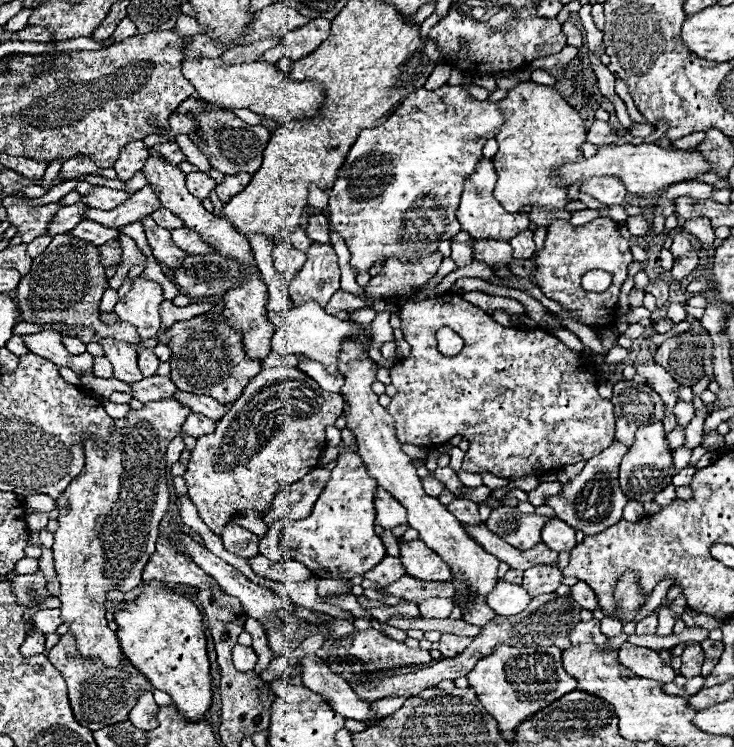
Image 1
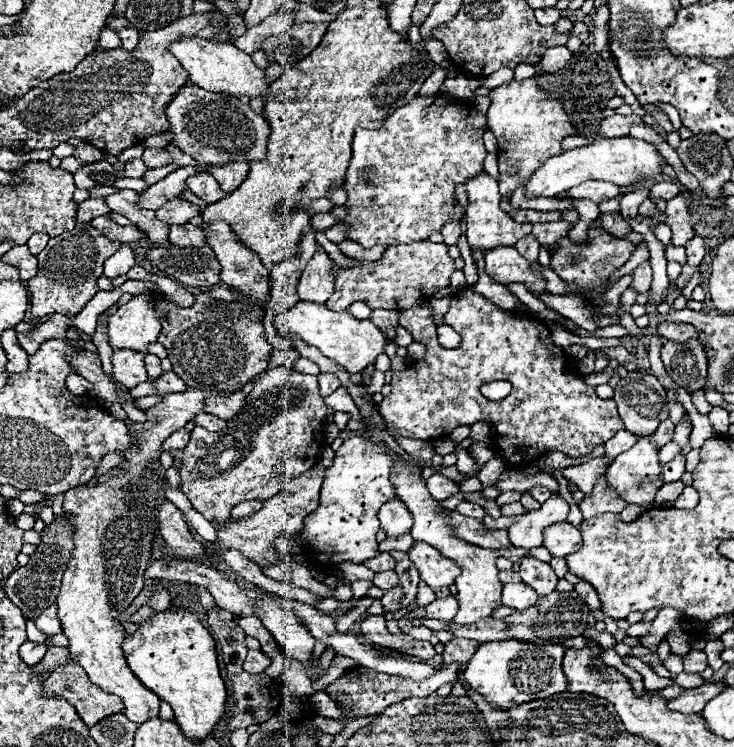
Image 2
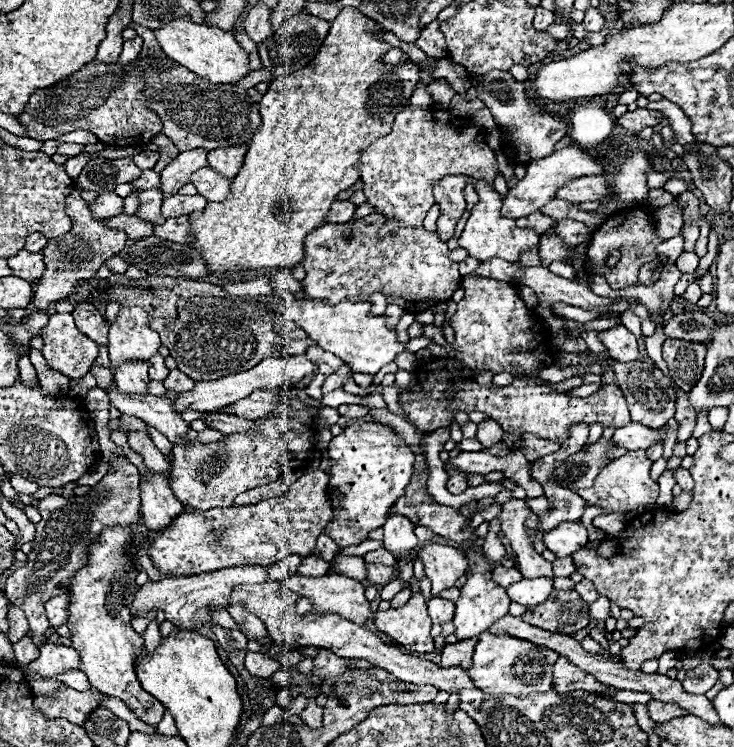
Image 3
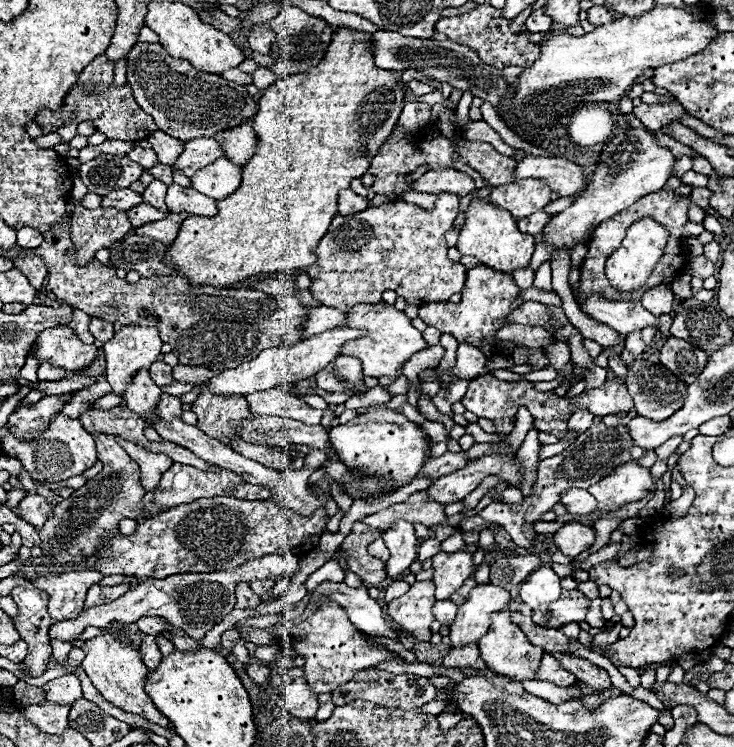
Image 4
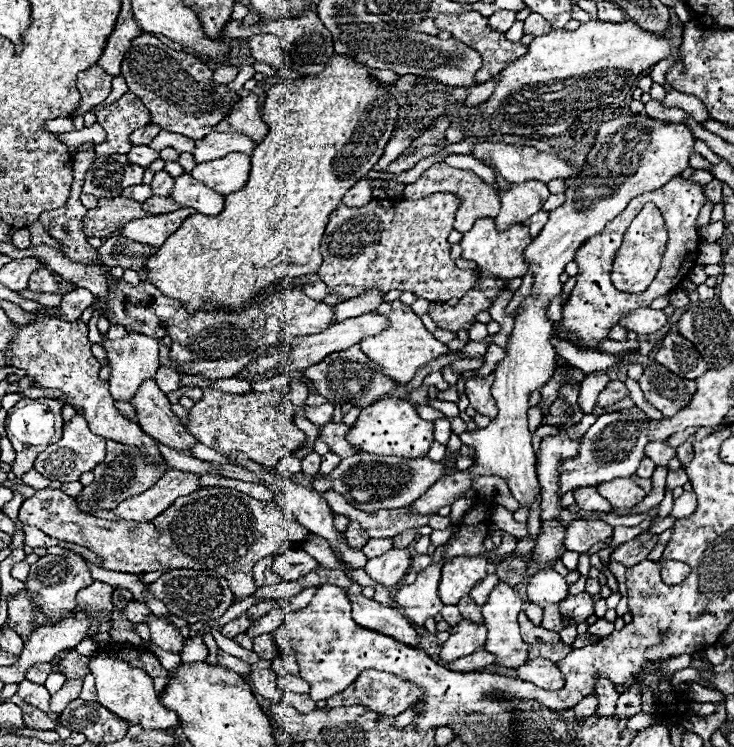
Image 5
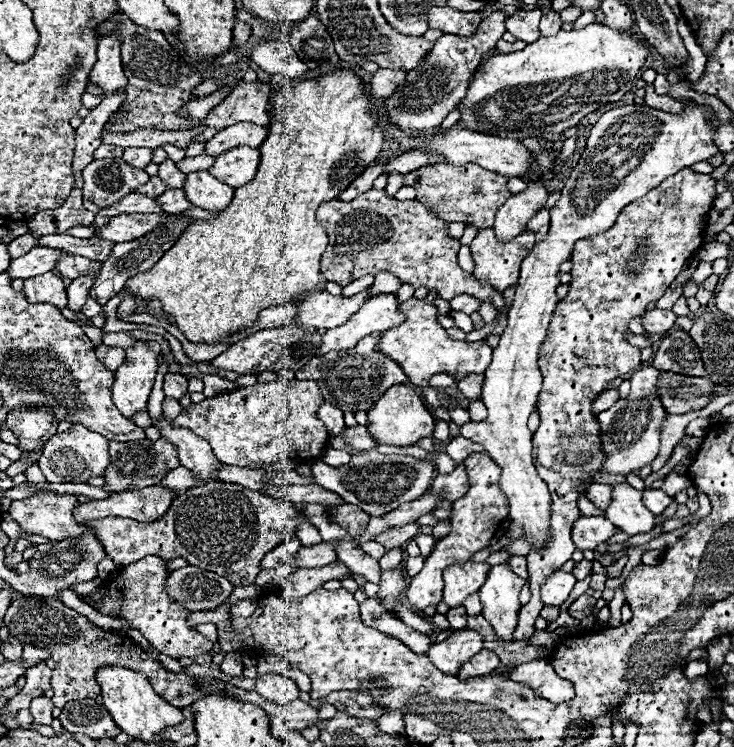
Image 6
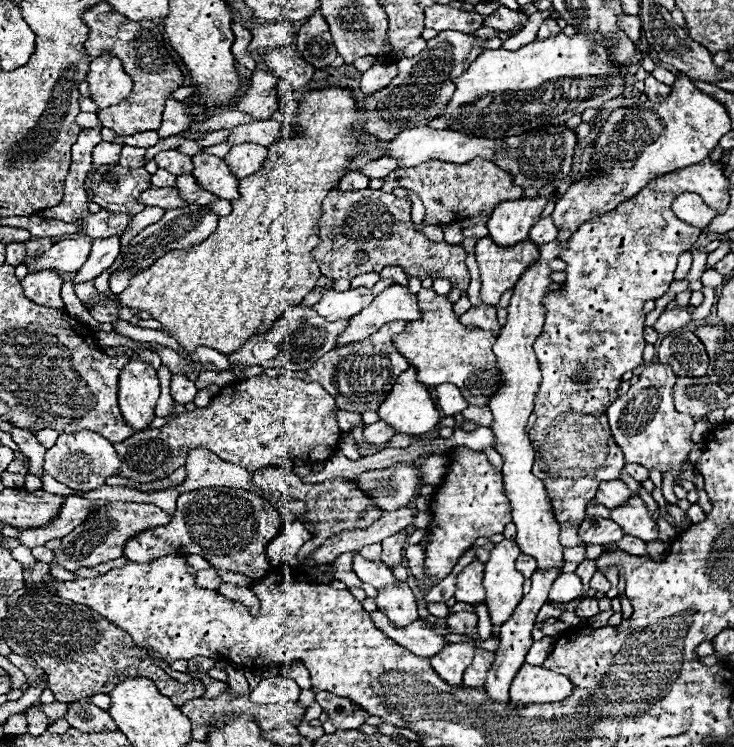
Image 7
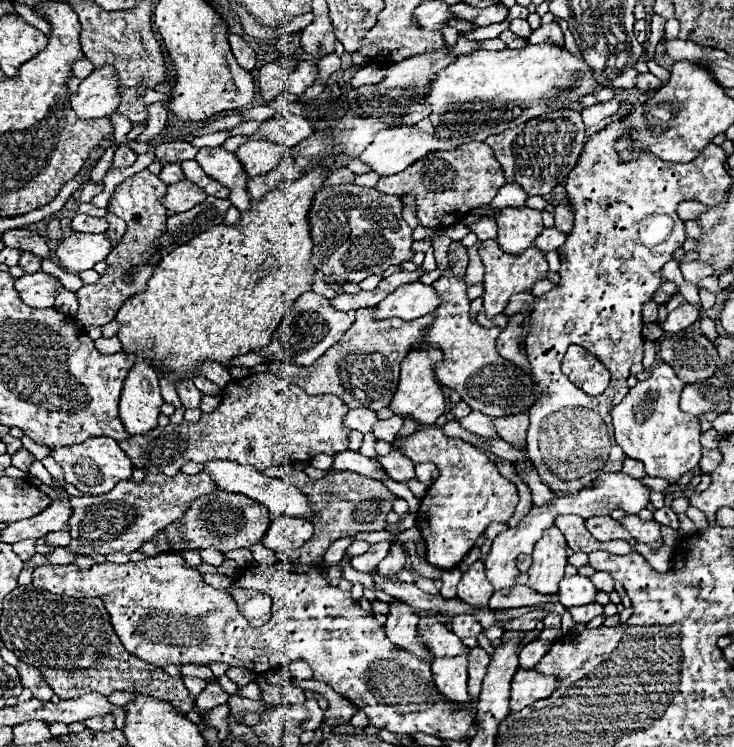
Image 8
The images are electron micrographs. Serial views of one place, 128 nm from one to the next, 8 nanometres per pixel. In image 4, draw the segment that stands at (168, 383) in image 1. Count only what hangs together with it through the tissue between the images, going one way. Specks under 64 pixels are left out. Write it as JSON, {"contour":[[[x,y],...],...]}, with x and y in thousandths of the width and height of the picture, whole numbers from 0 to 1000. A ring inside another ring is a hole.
{"contour":[[[237,490],[237,509],[240,511],[253,511],[253,514],[275,514],[275,511],[283,511],[292,498],[283,495],[283,493],[264,493],[264,490]]]}

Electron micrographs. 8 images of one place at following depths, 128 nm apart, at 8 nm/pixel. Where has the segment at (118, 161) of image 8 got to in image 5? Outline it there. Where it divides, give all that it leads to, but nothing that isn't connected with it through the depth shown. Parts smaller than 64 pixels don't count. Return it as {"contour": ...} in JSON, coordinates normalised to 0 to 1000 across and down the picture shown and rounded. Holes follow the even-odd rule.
{"contour":[[[191,193],[191,195],[180,195],[174,203],[174,214],[180,214],[180,220],[191,220],[193,225],[204,222],[210,214],[215,214],[215,203],[210,203],[207,198]]]}

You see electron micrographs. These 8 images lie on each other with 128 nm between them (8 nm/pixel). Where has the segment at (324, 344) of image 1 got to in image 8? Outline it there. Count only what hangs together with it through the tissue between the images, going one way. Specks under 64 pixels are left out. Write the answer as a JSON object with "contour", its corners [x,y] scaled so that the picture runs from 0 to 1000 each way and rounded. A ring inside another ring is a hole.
{"contour":[[[613,361],[613,372],[589,378],[589,386],[594,386],[594,394],[599,396],[599,410],[594,412],[591,431],[578,439],[578,452],[564,461],[564,466],[594,463],[605,474],[605,482],[594,485],[591,490],[594,509],[616,522],[624,522],[629,535],[643,549],[654,549],[665,557],[684,560],[717,552],[730,538],[730,514],[725,503],[711,501],[708,493],[703,493],[676,471],[676,452],[681,447],[681,439],[662,442],[640,428],[635,378],[624,375]]]}

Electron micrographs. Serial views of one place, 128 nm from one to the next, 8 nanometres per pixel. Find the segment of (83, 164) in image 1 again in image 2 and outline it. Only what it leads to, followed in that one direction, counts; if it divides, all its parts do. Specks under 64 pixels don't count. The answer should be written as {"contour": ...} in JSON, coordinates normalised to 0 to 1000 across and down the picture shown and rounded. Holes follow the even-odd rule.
{"contour":[[[112,190],[112,193],[101,195],[101,206],[98,206],[98,209],[106,212],[112,220],[125,220],[125,217],[139,214],[142,206],[139,206],[139,201],[134,201],[134,198],[128,198],[128,195]]]}

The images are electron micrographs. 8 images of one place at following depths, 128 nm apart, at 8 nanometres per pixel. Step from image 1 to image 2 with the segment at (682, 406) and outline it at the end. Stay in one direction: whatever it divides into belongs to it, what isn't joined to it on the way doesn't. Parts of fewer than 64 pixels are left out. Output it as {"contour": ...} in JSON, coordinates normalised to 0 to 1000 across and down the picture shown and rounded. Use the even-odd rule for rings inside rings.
{"contour":[[[932,560],[921,568],[921,576],[918,576],[918,592],[926,594],[926,597],[935,597],[937,594],[937,586],[940,586],[940,562]]]}

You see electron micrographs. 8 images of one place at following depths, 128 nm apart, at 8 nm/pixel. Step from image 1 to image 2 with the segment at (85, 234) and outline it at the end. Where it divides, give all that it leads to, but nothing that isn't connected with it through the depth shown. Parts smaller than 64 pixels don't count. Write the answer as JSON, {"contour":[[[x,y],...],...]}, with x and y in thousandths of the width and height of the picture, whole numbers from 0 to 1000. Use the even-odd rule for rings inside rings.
{"contour":[[[134,289],[123,297],[139,316],[144,316],[147,321],[155,321],[155,324],[188,324],[193,319],[193,311],[180,305],[180,303],[163,303],[142,289]]]}

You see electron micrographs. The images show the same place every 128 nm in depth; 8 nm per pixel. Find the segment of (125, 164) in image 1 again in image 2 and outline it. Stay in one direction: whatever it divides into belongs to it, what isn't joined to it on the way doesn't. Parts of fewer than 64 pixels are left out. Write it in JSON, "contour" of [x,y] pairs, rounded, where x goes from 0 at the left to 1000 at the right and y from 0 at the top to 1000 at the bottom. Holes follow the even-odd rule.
{"contour":[[[191,212],[174,214],[172,222],[169,222],[169,233],[172,233],[172,236],[180,236],[180,238],[193,238],[199,228],[202,228],[202,222],[199,222]]]}

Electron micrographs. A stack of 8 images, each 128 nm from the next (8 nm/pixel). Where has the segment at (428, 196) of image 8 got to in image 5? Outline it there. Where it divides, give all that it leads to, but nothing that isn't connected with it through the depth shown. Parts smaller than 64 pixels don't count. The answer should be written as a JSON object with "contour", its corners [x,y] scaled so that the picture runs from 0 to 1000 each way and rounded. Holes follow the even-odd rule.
{"contour":[[[608,217],[591,220],[564,246],[553,246],[548,260],[550,260],[550,268],[572,268],[572,262],[583,262],[589,257],[621,257],[621,262],[627,265],[627,281],[621,284],[619,308],[629,313],[638,311],[651,292],[673,292],[681,278],[681,265],[676,262],[676,254],[670,254],[670,249],[659,246],[643,228],[613,225]]]}

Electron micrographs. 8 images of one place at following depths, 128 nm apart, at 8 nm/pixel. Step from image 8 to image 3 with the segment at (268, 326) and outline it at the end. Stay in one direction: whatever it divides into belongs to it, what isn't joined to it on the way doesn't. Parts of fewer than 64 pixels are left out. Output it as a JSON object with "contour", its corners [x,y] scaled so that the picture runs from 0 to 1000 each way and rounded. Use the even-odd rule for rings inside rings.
{"contour":[[[474,8],[452,29],[450,46],[420,88],[368,110],[354,137],[354,177],[343,185],[335,214],[316,241],[311,268],[302,273],[283,270],[278,284],[262,284],[256,289],[264,319],[262,329],[278,335],[275,343],[286,367],[302,369],[319,364],[322,356],[332,361],[392,359],[414,348],[414,319],[441,297],[458,260],[488,244],[488,228],[482,222],[490,212],[490,201],[499,198],[504,187],[533,177],[537,155],[559,139],[559,129],[572,107],[572,86],[553,80],[531,88],[520,83],[531,59],[515,51],[518,43],[520,35],[515,29]]]}

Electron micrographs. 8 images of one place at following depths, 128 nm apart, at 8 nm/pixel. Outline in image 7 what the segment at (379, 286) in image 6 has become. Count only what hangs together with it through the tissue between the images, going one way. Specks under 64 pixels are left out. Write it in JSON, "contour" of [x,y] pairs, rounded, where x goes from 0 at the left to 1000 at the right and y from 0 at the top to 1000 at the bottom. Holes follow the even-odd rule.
{"contour":[[[526,356],[526,359],[520,359],[518,369],[520,372],[534,372],[537,380],[545,380],[545,383],[553,383],[556,380],[556,369],[542,356]]]}

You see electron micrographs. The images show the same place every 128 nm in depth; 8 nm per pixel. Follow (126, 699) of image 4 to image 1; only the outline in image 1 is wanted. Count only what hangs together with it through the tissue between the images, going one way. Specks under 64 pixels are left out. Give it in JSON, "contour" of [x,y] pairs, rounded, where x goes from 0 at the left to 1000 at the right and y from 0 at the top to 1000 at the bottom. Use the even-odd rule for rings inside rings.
{"contour":[[[223,533],[223,535],[215,535],[215,538],[199,538],[191,549],[177,549],[169,560],[163,562],[155,562],[155,570],[158,570],[158,578],[153,576],[153,584],[147,592],[136,592],[136,589],[128,589],[125,584],[120,584],[114,589],[114,608],[117,608],[117,624],[114,624],[114,632],[109,632],[109,637],[104,637],[104,643],[98,643],[98,648],[87,656],[87,661],[82,667],[76,667],[76,680],[82,683],[82,691],[79,691],[79,710],[74,715],[74,731],[71,731],[71,742],[74,742],[74,752],[76,752],[76,768],[79,768],[79,776],[82,776],[82,803],[84,803],[84,830],[87,833],[95,833],[95,843],[104,846],[104,859],[106,859],[106,873],[112,873],[112,878],[117,881],[136,881],[142,884],[142,889],[147,892],[166,892],[166,873],[163,873],[163,862],[161,862],[161,851],[155,843],[147,841],[147,830],[142,827],[144,825],[144,801],[142,795],[147,790],[163,790],[163,793],[177,793],[183,787],[188,787],[188,782],[193,779],[193,763],[199,758],[199,752],[204,750],[207,739],[213,736],[213,720],[215,720],[215,701],[221,696],[221,691],[226,688],[229,683],[229,672],[232,672],[232,659],[229,659],[229,643],[223,640],[229,627],[226,627],[226,597],[229,592],[243,584],[248,578],[248,568],[251,562],[256,560],[256,546],[240,541],[240,535],[234,533]],[[196,926],[188,942],[177,953],[177,964],[191,977],[210,977],[215,972],[215,942],[207,934],[207,926]]]}

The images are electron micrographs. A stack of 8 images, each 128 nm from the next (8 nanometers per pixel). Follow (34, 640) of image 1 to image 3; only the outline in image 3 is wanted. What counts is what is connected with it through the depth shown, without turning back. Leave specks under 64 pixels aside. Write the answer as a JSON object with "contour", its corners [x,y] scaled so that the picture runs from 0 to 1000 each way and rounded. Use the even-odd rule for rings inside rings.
{"contour":[[[33,851],[27,859],[22,859],[19,865],[19,876],[22,876],[22,884],[27,886],[27,889],[41,889],[41,886],[46,886],[52,878],[54,878],[54,870],[49,867],[49,862],[44,859],[44,854],[38,854],[38,851]]]}

